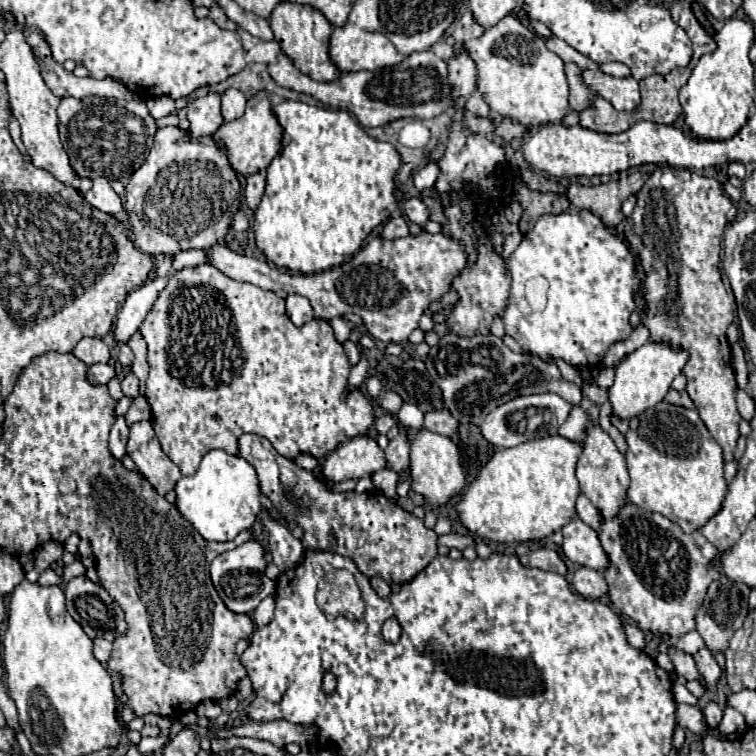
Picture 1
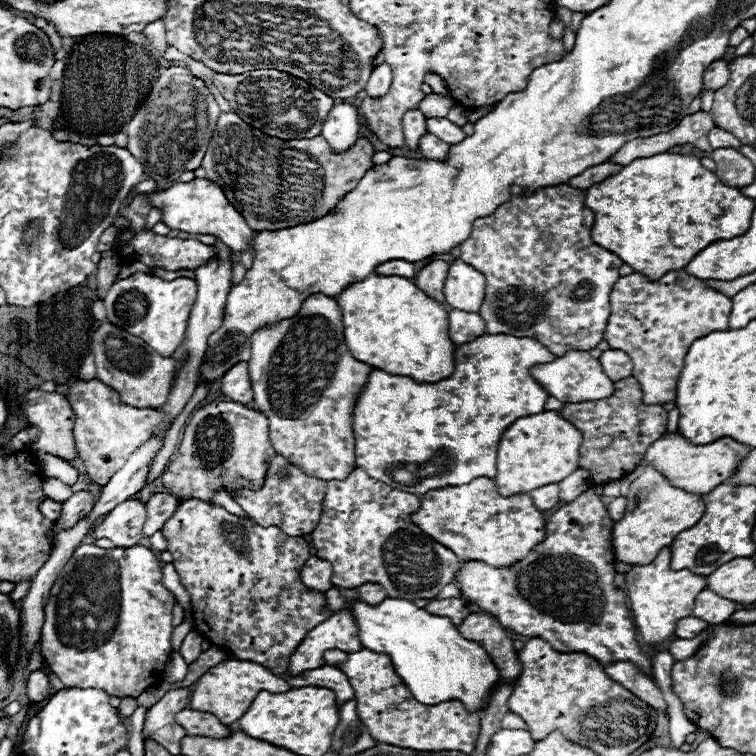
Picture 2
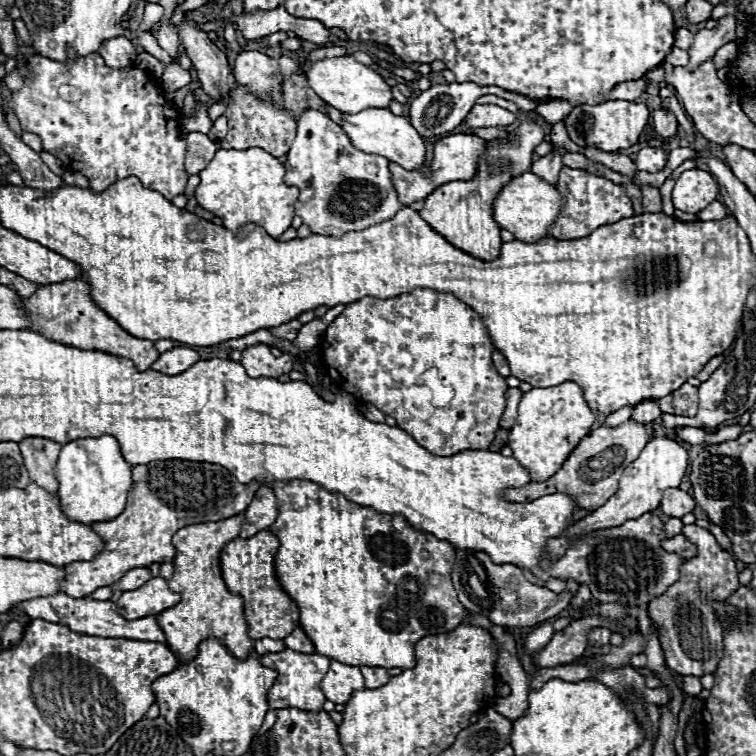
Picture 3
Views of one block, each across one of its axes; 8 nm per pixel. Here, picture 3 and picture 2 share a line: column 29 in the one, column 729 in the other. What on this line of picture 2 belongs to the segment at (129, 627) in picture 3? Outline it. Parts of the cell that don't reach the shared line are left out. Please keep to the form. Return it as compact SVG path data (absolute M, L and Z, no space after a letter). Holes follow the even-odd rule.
M704 588L694 600L692 616L702 618L708 624L722 624L728 620L728 616L732 616L732 612L736 612L736 604L732 600L726 600L716 592Z

